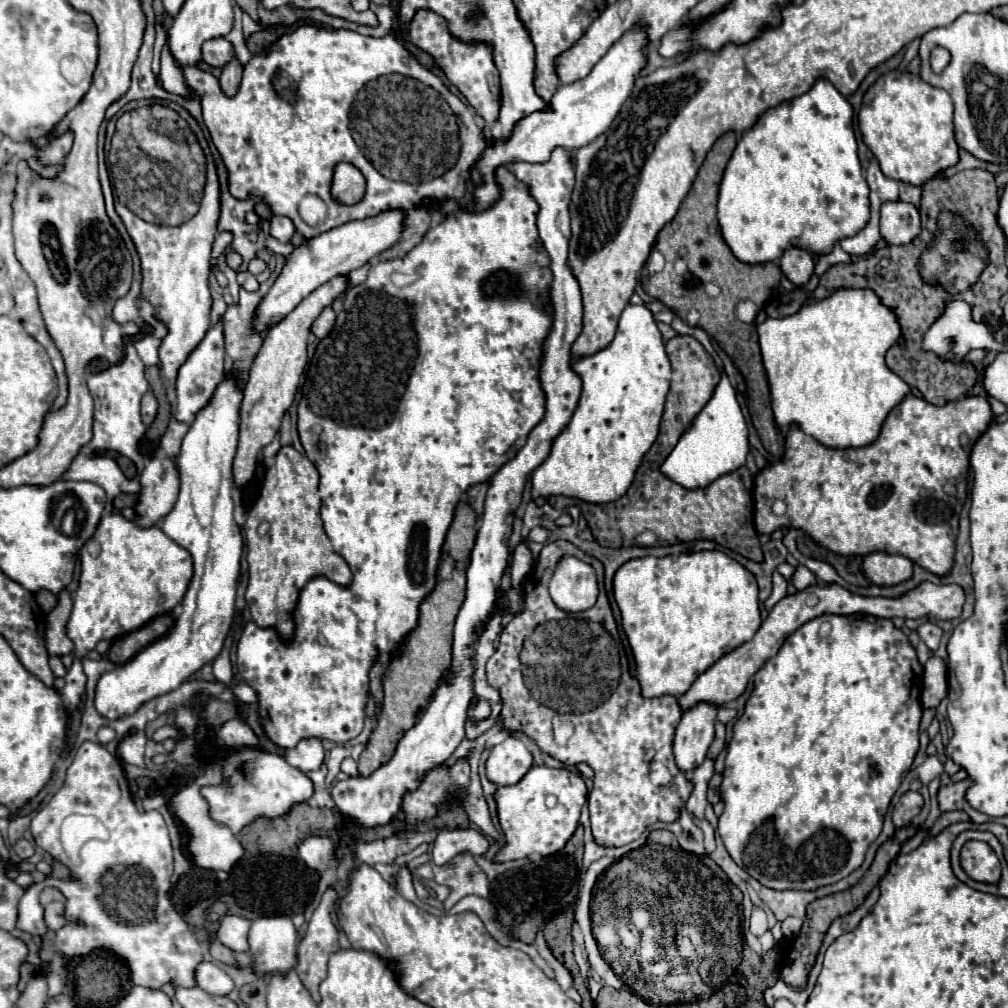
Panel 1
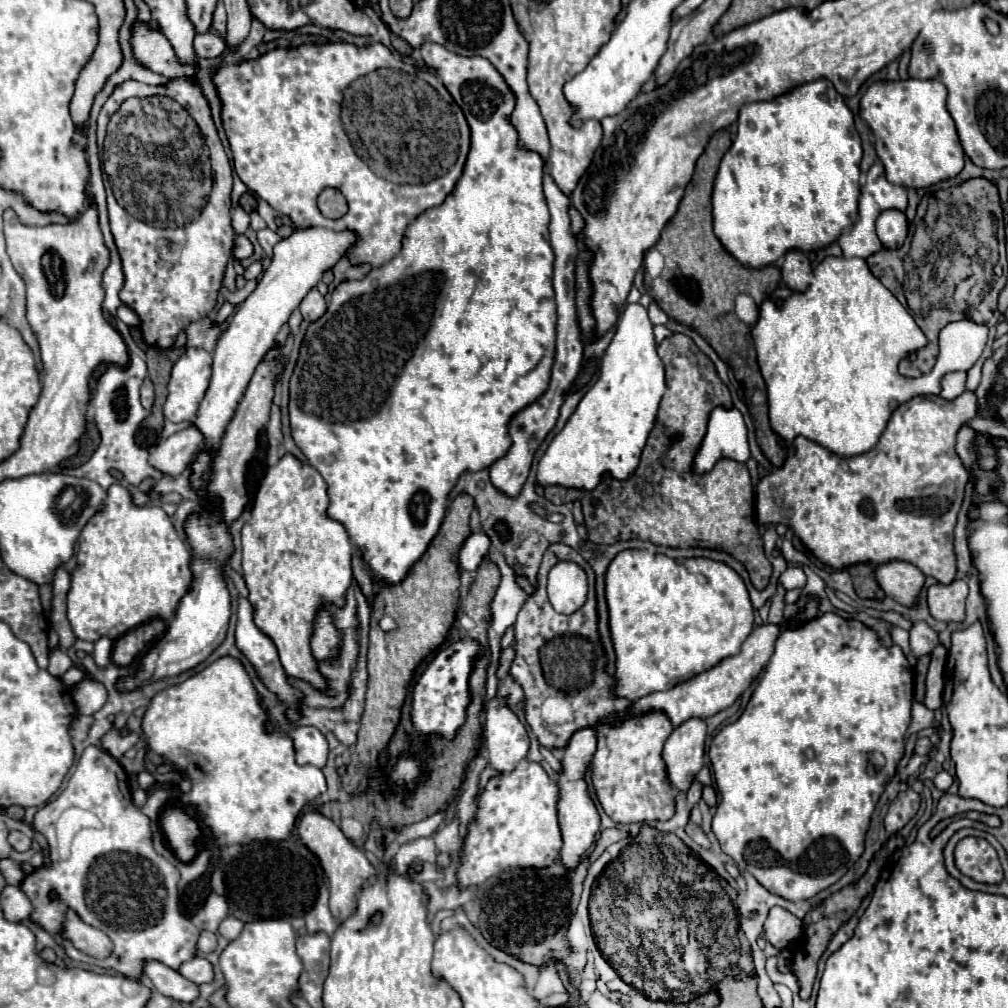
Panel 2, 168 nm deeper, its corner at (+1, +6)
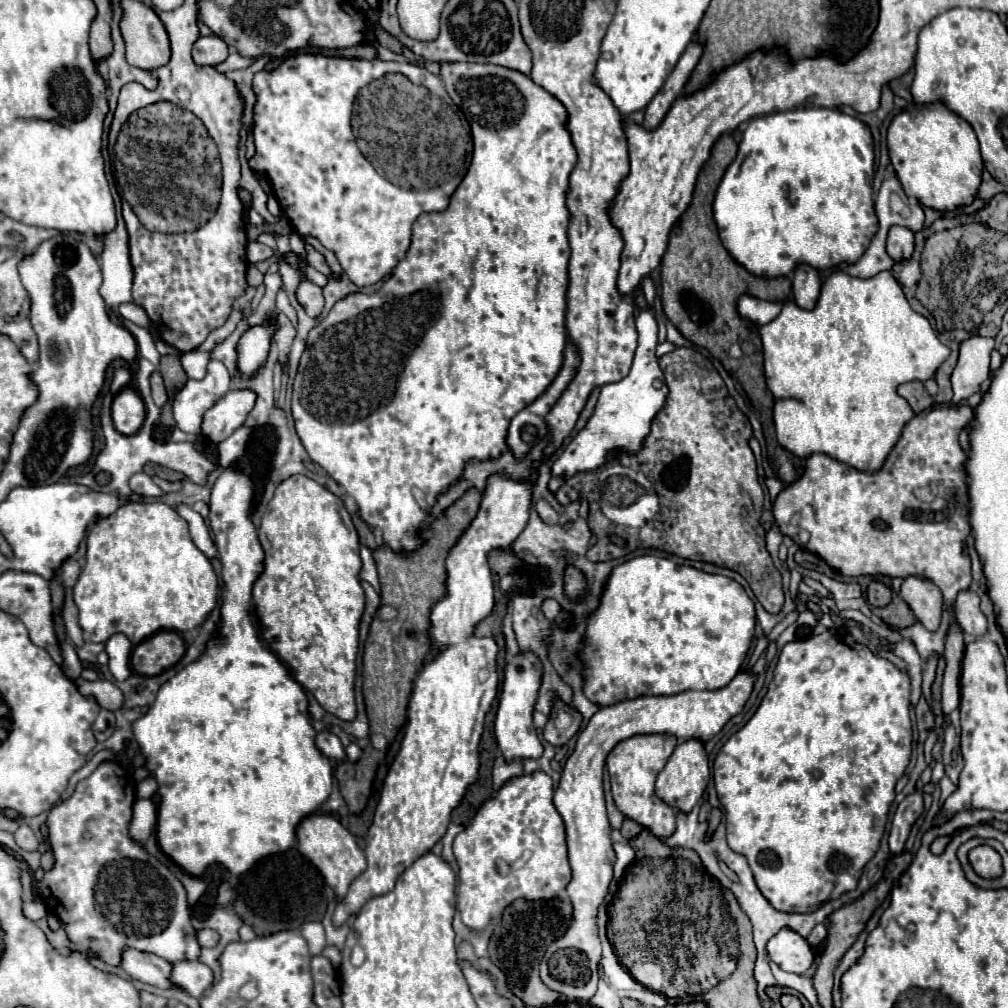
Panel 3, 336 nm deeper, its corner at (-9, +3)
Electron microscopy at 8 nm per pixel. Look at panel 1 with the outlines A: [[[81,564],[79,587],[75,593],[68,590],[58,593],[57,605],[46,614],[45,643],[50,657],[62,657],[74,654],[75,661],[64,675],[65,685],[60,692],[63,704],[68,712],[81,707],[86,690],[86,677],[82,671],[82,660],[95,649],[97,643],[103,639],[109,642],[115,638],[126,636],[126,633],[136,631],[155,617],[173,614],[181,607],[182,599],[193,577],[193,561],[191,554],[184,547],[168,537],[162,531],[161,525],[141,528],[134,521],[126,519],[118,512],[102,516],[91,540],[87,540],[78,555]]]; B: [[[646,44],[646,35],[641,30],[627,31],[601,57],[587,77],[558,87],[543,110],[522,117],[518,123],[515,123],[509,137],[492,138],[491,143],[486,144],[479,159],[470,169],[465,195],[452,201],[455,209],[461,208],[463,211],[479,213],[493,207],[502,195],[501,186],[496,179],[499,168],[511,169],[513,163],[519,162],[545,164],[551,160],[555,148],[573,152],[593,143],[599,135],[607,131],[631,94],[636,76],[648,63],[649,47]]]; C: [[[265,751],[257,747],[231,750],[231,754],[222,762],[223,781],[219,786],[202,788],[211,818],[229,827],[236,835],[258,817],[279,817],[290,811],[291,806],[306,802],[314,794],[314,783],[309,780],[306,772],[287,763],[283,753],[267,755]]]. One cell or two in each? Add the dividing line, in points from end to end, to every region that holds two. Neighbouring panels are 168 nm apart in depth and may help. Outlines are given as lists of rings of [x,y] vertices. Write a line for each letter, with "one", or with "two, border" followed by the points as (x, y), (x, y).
A: two, border (72, 594), (70, 615), (65, 628), (66, 634), (73, 646), (72, 652)
B: one
C: one

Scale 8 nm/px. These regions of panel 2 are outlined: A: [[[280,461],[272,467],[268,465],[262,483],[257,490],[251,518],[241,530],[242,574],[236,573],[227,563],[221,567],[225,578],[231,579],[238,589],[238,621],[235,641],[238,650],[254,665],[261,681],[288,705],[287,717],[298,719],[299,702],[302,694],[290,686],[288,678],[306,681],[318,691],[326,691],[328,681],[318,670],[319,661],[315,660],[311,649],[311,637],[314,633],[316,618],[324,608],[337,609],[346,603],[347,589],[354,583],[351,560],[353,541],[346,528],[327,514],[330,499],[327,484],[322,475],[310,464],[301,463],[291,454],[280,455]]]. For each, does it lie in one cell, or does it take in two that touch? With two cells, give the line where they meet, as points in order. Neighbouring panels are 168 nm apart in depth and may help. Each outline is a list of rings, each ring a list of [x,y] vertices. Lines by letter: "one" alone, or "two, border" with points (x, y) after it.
A: two, border (242, 574), (243, 586), (252, 607), (253, 623), (275, 647), (279, 663), (288, 677)

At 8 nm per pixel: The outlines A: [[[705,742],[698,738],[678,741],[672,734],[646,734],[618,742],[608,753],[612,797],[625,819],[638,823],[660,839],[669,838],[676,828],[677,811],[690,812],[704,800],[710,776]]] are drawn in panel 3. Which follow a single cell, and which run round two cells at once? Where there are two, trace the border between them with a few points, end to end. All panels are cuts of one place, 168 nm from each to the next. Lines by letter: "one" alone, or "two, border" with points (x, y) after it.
A: two, border (679, 741), (665, 761), (663, 768), (657, 774), (654, 782), (656, 794), (677, 810)

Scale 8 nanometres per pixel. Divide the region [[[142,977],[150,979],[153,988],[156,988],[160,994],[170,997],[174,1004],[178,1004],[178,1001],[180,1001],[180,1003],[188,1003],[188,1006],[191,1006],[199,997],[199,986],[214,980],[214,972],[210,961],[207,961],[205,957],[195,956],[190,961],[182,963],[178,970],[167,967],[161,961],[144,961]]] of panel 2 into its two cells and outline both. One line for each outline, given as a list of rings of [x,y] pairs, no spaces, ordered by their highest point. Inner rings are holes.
[[[195,956],[190,961],[185,961],[177,971],[182,977],[199,986],[214,980],[212,964],[202,956]]]
[[[144,961],[142,977],[150,979],[153,988],[160,994],[170,997],[174,1004],[188,1003],[191,1006],[199,997],[199,985],[182,977],[177,970],[171,969],[161,961]]]

